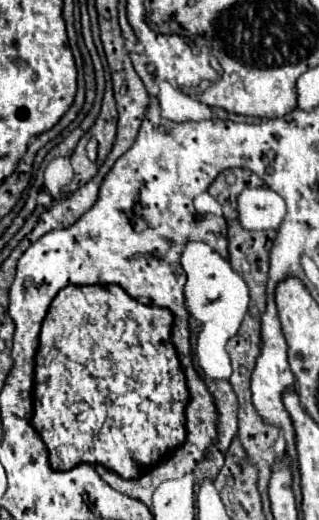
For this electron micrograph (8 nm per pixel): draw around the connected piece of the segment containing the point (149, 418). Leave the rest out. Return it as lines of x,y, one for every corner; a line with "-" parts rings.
68,285
54,297
40,331
40,345
36,351
36,365
34,365
34,389
32,389
34,407
30,417
30,425
38,431
48,449
52,469
66,471
80,463
90,463
90,465
102,465
120,475
122,479
136,479
148,473
162,457
168,455
168,451
184,443
186,437
184,407
188,403
188,387
178,355
174,355
174,345
170,341
170,327
172,327
172,313
168,309
142,305
128,293
124,293
118,285

